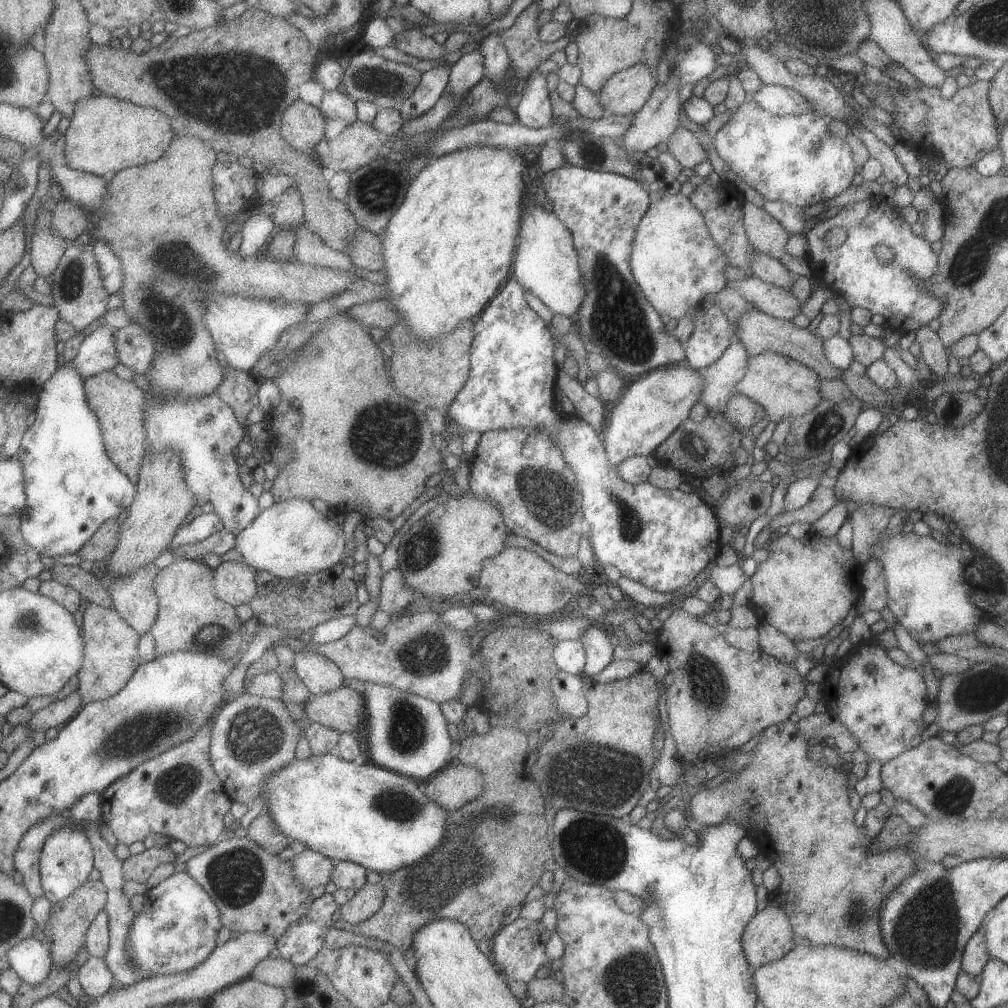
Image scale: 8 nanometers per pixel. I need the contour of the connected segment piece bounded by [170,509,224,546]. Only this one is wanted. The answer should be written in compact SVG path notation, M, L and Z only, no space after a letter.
M205 509L199 516L193 517L193 520L187 525L176 529L170 544L173 546L194 543L219 532L223 528L224 526L215 511Z

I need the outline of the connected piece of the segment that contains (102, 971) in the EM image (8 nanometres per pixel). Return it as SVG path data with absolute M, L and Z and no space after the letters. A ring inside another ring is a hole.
M88 956L75 974L85 1001L92 1001L103 993L112 989L113 978L105 961L97 957Z

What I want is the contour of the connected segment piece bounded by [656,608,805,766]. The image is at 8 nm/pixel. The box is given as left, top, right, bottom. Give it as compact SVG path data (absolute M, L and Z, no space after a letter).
M681 608L673 609L656 630L656 642L657 655L666 660L673 675L673 682L665 692L666 713L668 732L681 761L702 766L720 757L731 757L739 746L764 728L788 720L788 716L795 713L797 701L805 695L803 679L793 665L779 662L760 648L755 652L735 648L723 639L721 633Z

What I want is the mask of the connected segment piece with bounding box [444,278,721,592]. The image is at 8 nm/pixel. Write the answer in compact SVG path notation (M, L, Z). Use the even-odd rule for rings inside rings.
M514 278L509 279L503 289L492 298L491 302L487 304L487 307L477 315L476 318L476 334L470 344L470 367L469 374L466 383L459 389L459 392L455 394L451 404L444 411L444 414L451 425L457 432L460 431L477 431L479 434L485 431L493 429L522 429L530 428L532 431L543 431L551 440L556 444L556 447L560 448L565 462L568 467L574 472L576 478L576 487L582 494L582 515L584 516L584 522L588 524L588 540L592 548L592 554L594 558L594 564L597 570L604 567L606 564L611 564L617 570L619 570L621 576L625 576L634 581L641 583L643 586L656 590L657 592L672 592L685 586L691 579L699 572L703 571L703 568L713 561L717 556L720 549L720 529L716 514L712 507L707 506L692 490L688 493L684 493L677 489L658 489L651 486L647 481L638 485L632 485L625 482L622 478L618 477L615 467L609 464L605 449L603 448L602 439L595 431L584 421L579 419L574 414L562 413L556 402L555 395L555 379L556 379L556 362L554 361L554 336L552 335L552 329L545 324L544 320L541 320L534 310L531 310L525 299L523 298L524 288Z

